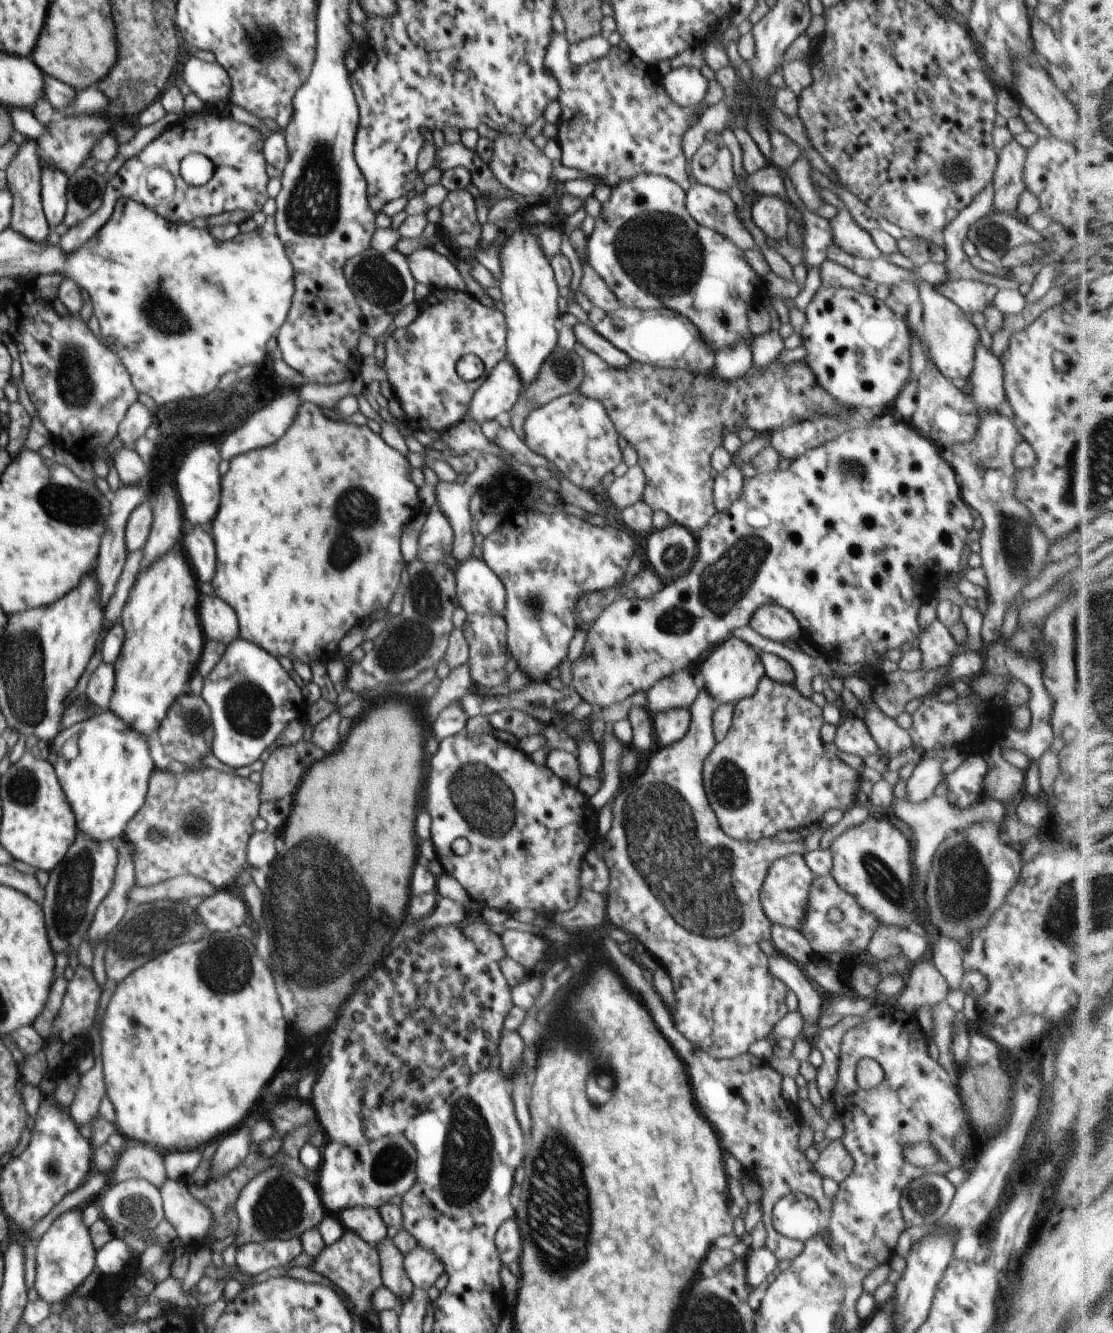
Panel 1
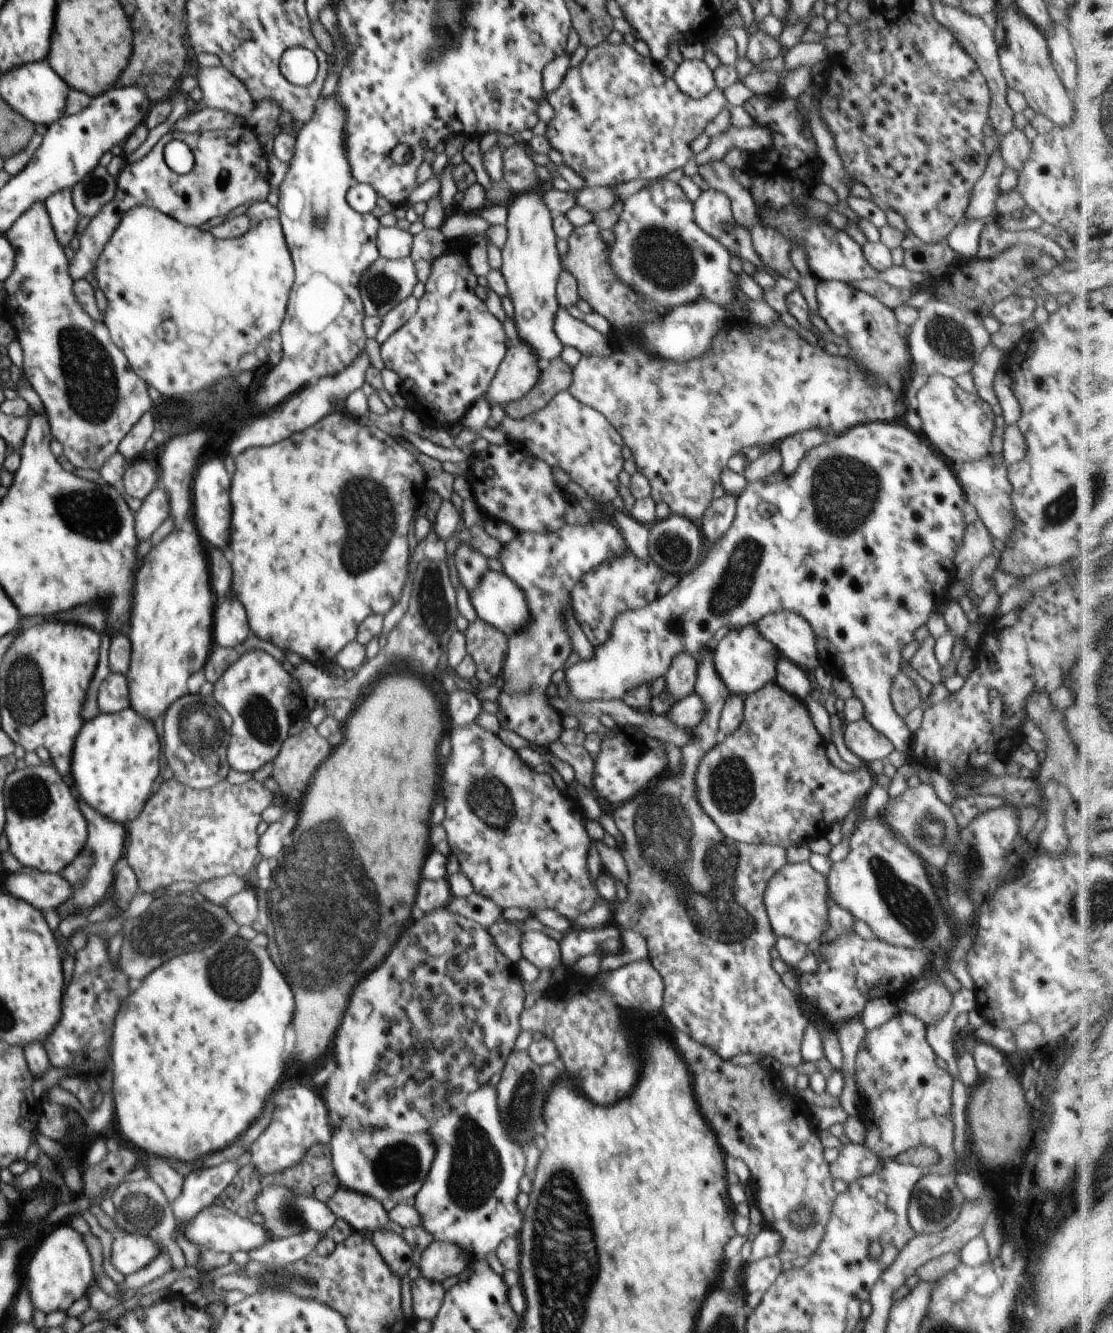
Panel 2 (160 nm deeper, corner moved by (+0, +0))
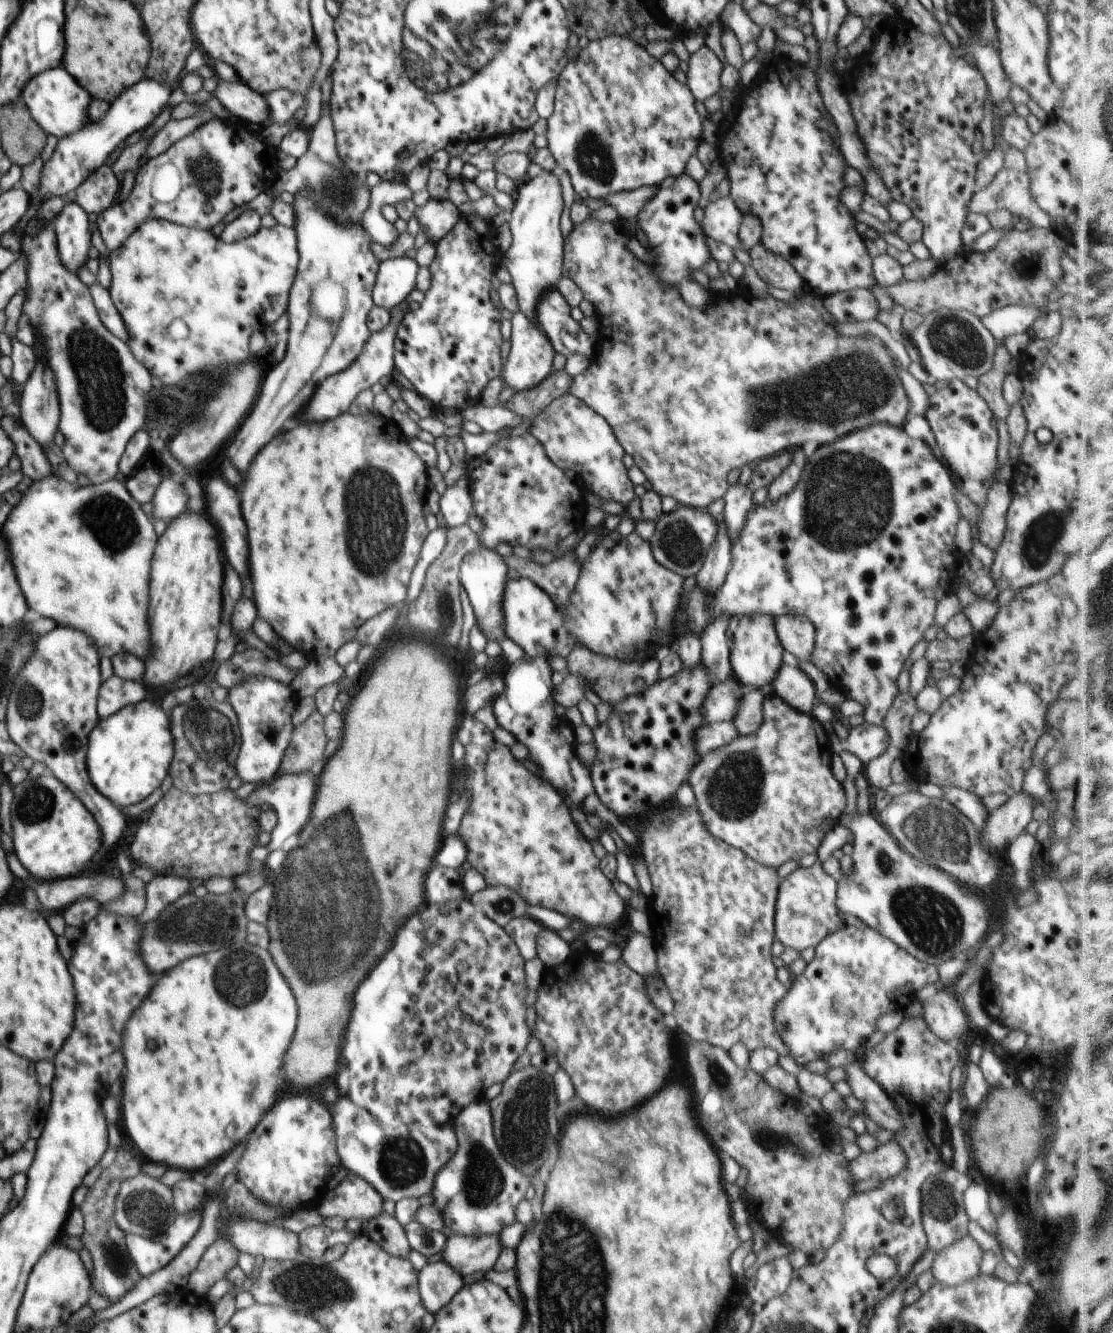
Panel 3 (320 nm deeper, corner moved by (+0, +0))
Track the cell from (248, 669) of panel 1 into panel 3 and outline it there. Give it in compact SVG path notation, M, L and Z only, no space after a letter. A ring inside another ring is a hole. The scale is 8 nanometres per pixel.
M268 677L248 678L246 682L239 684L237 687L228 689L228 702L235 710L240 729L240 750L236 759L236 772L243 782L254 782L258 786L267 784L280 774L281 762L285 755L286 747L292 738L293 728L292 713L297 703L297 695L290 688Z

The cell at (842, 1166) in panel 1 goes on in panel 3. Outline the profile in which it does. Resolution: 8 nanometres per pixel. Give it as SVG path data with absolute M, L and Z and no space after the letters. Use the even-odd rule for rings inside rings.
M892 1138L886 1144L881 1144L872 1152L862 1152L858 1158L849 1161L849 1171L853 1180L874 1180L885 1181L886 1179L898 1176L906 1168L908 1159L898 1141Z

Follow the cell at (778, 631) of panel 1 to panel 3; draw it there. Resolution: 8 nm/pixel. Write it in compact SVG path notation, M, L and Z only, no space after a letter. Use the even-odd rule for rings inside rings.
M790 613L775 618L775 629L786 652L808 661L815 645L815 626L804 615Z

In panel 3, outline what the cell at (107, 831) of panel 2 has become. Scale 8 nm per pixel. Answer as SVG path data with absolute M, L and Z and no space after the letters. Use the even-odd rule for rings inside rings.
M57 626L48 634L38 638L33 655L17 674L13 689L9 694L7 715L4 721L7 724L10 738L16 746L21 748L23 754L30 756L34 761L44 763L48 768L48 773L53 774L62 784L65 784L82 801L82 804L85 804L100 825L103 836L102 847L112 850L120 842L122 830L126 826L126 816L122 814L113 800L104 796L92 784L87 767L89 734L100 720L97 713L97 700L102 683L101 658L93 640L83 632Z

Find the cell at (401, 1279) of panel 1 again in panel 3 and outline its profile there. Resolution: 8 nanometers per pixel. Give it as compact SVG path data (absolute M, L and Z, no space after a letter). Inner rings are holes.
M383 1210L378 1216L367 1220L363 1233L373 1239L388 1254L408 1258L411 1246L400 1216L394 1216Z

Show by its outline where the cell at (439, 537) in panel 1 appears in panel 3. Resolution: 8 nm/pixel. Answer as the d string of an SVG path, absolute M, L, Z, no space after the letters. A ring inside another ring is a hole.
M468 474L460 477L453 485L446 487L439 506L439 510L446 519L447 528L457 527L467 522L473 514L471 480Z

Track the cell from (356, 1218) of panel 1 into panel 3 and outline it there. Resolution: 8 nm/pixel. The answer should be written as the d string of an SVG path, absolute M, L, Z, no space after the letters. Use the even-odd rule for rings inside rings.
M356 1173L348 1174L337 1184L334 1200L324 1198L318 1205L317 1212L322 1217L340 1216L340 1218L357 1218L367 1220L378 1216L383 1209L383 1196L364 1177Z

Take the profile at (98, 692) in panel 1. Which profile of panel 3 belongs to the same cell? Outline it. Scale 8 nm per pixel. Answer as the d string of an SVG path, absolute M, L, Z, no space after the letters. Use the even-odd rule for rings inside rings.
M112 675L103 681L97 700L100 719L108 718L125 706L138 704L148 698L148 690L140 681L127 681Z

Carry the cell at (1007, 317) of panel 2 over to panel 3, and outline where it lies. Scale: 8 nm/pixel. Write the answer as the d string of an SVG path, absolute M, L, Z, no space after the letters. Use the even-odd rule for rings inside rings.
M1008 305L983 316L981 321L992 333L998 345L1004 345L1004 340L1012 334L1030 332L1034 321L1041 315L1041 310L1022 305Z

